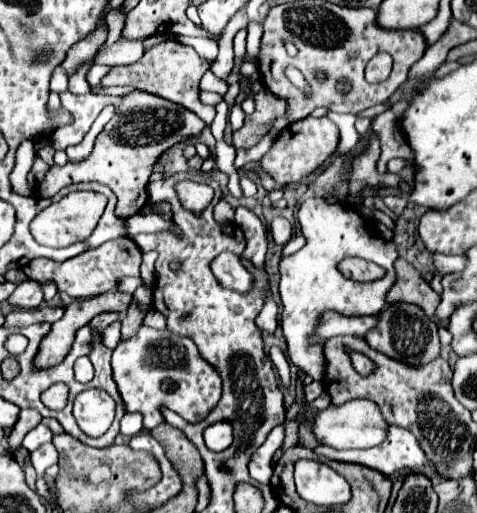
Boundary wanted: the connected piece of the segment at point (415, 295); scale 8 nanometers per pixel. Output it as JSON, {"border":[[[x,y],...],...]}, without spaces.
{"border":[[[402,258],[396,260],[396,282],[394,286],[390,288],[388,292],[388,298],[386,302],[392,304],[392,302],[412,302],[412,304],[418,304],[426,310],[426,314],[434,318],[434,310],[440,302],[440,296],[422,280],[422,276]]]}

